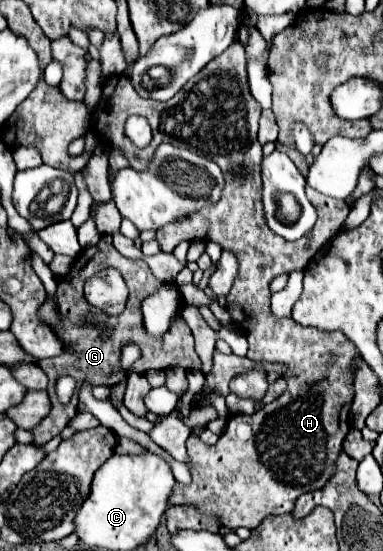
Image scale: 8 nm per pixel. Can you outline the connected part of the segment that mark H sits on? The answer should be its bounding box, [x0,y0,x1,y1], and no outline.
[105,43,359,531]

